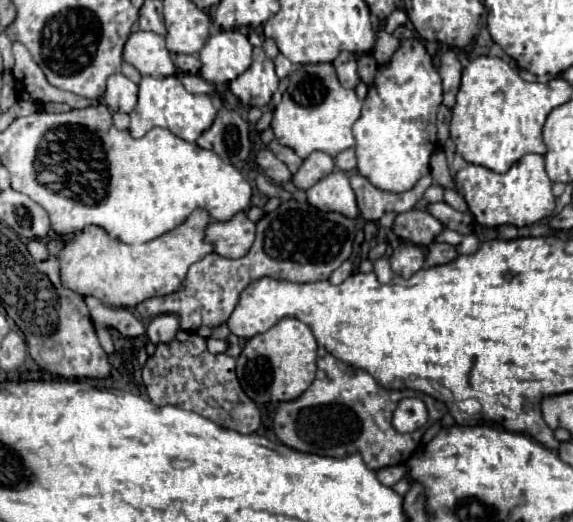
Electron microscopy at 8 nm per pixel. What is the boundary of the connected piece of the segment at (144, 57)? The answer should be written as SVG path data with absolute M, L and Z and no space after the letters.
M132 32L124 44L122 58L142 76L164 78L176 72L172 56L164 46L164 36L156 32Z

